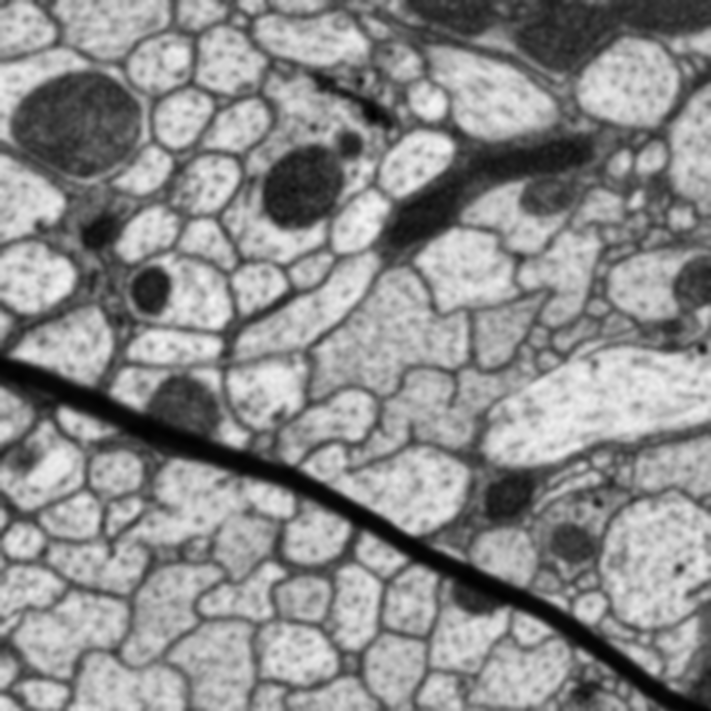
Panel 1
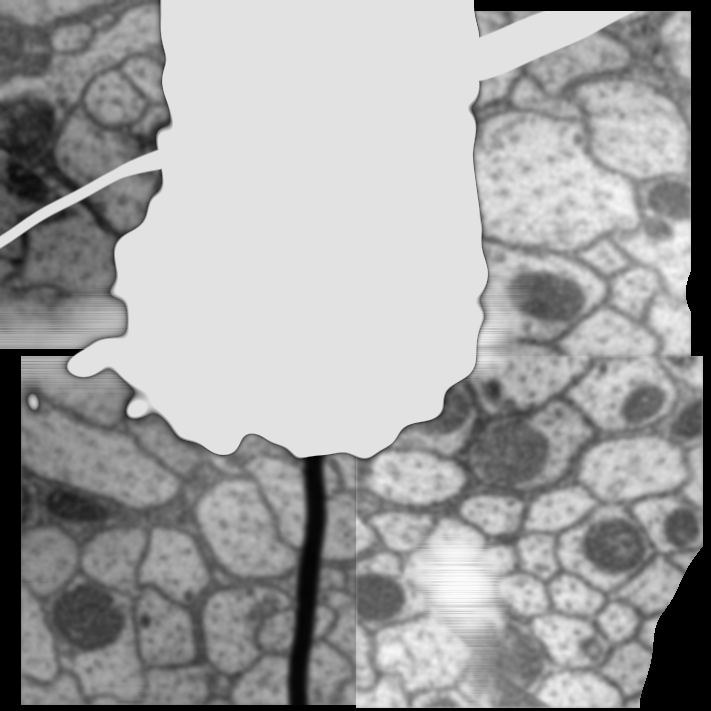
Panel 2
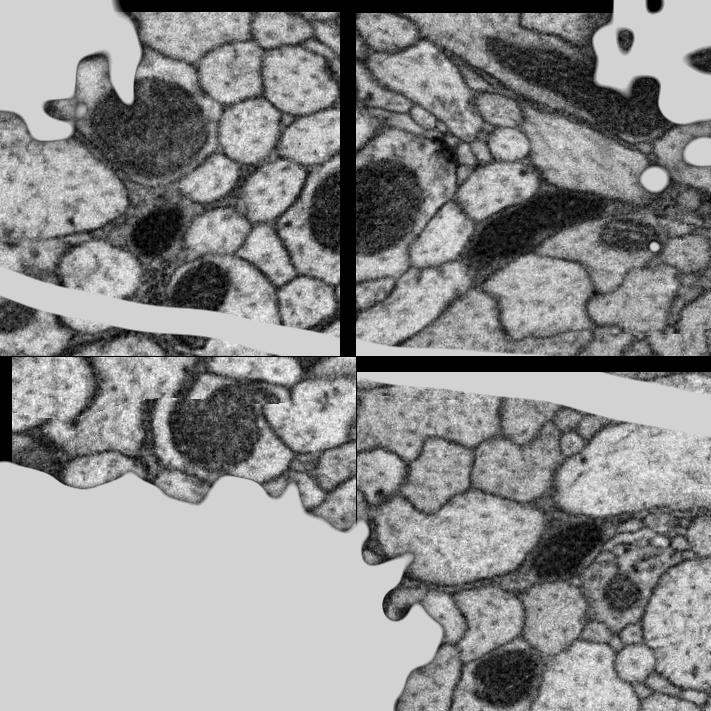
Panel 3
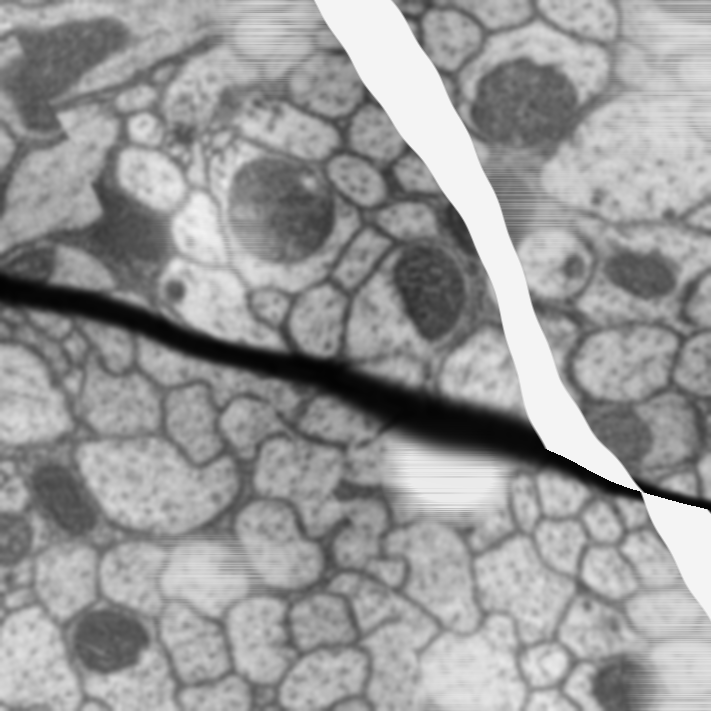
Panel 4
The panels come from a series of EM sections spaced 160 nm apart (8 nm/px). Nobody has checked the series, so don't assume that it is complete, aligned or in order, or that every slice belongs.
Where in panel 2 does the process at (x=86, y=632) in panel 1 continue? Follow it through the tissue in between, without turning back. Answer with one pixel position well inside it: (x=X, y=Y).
(x=429, y=653)

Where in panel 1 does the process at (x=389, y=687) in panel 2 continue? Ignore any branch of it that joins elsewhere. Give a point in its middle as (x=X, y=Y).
(x=111, y=707)

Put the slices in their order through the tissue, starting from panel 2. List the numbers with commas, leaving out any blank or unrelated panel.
2, 4, 3, 1

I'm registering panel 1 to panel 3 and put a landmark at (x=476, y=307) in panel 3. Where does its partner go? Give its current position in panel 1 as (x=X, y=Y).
(x=423, y=281)

